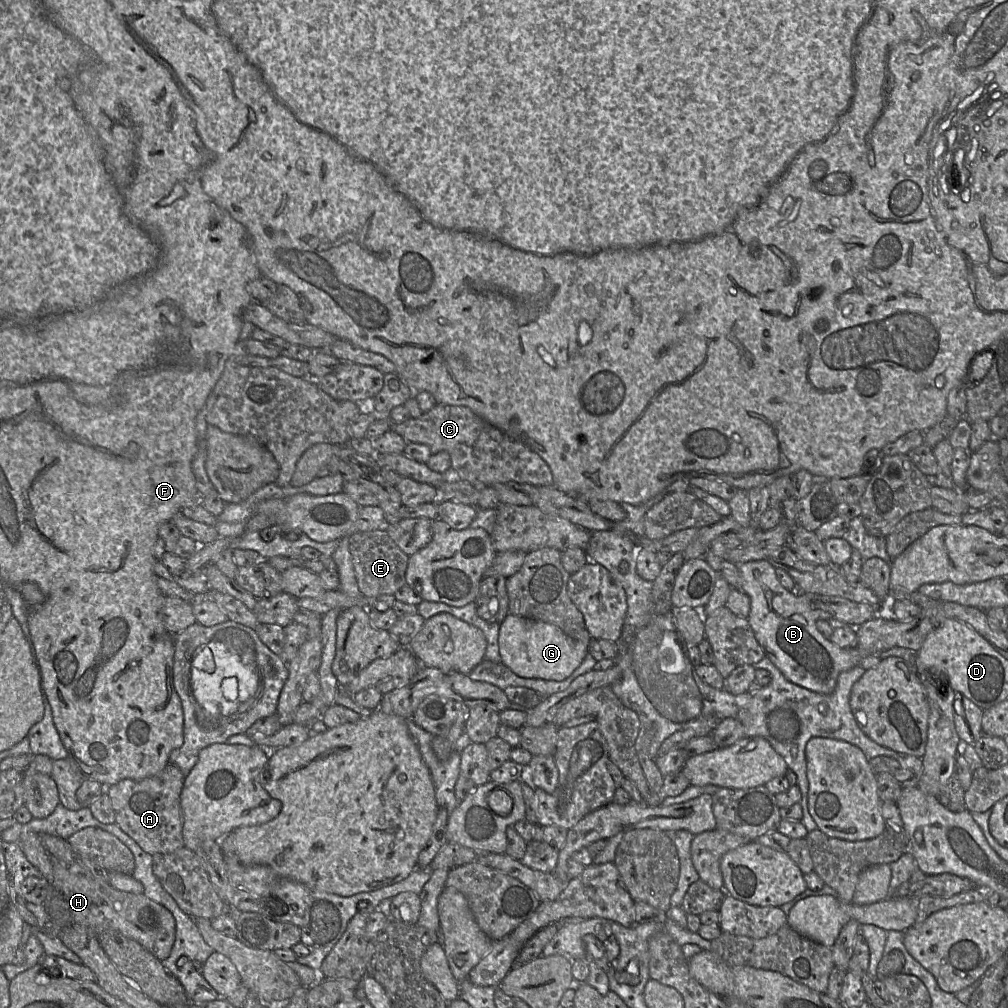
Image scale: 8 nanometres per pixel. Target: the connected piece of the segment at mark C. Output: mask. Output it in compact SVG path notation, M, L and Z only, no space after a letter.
M436 403L418 418L392 423L390 429L407 442L427 445L432 454L447 451L451 458L451 475L474 486L493 486L497 483L528 483L534 486L553 486L548 464L523 443L486 422L466 406Z

